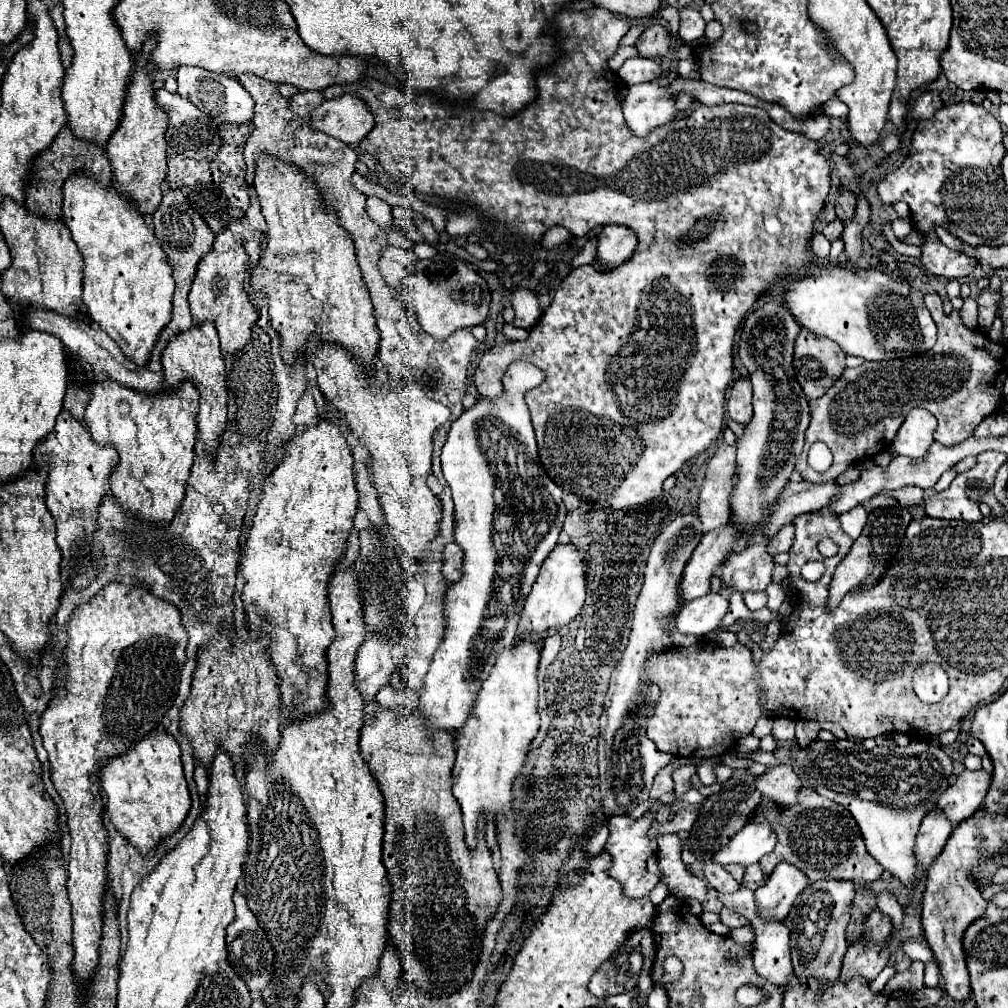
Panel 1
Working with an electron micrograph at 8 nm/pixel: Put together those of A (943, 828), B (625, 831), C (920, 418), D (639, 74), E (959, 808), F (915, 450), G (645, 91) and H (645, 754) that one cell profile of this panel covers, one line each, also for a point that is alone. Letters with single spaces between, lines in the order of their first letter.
A
B
C F
D
E
G
H

